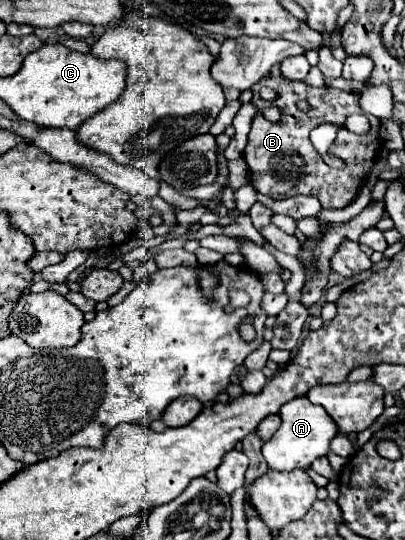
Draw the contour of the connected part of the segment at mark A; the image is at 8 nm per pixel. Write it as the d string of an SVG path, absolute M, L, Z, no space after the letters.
M301 396L301 398L285 402L281 406L279 416L281 416L279 430L273 434L269 442L263 444L263 456L271 470L289 472L295 468L309 468L315 458L329 454L329 442L335 438L339 428L333 422L333 418L329 418L323 406L315 406L305 396Z

